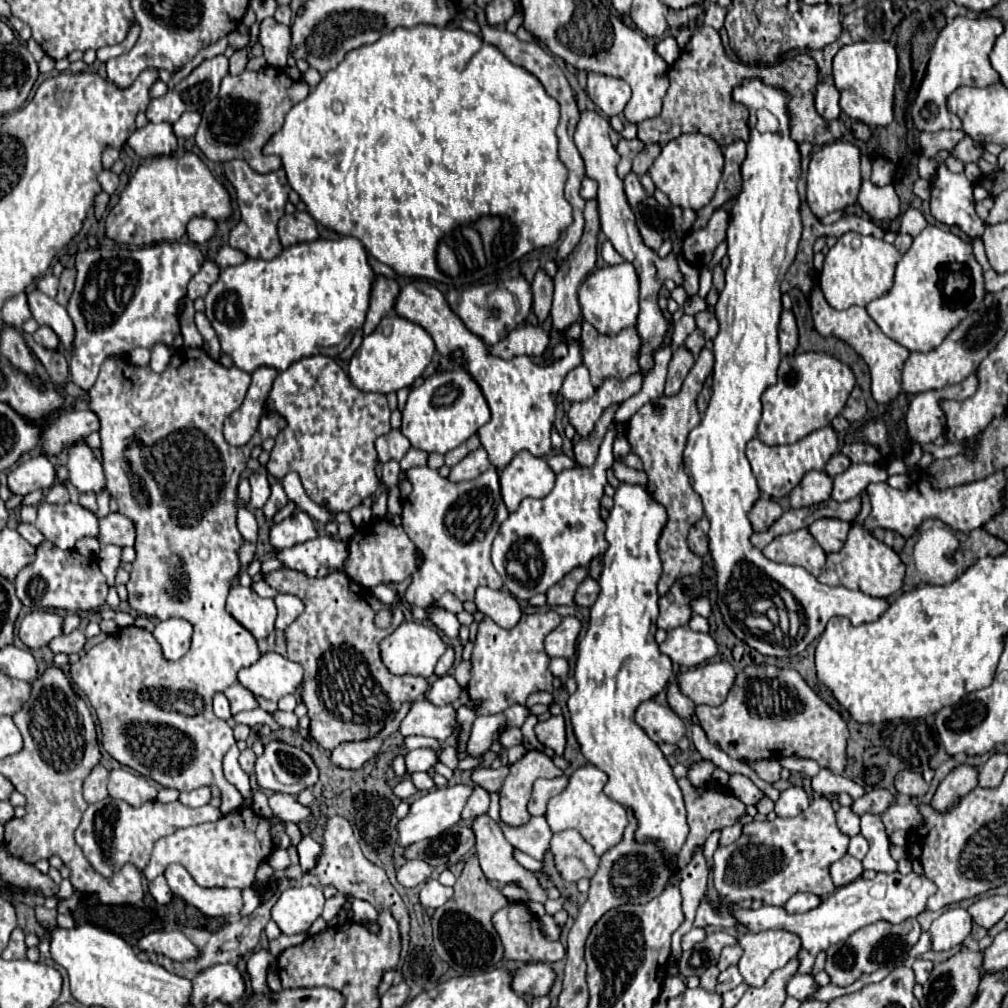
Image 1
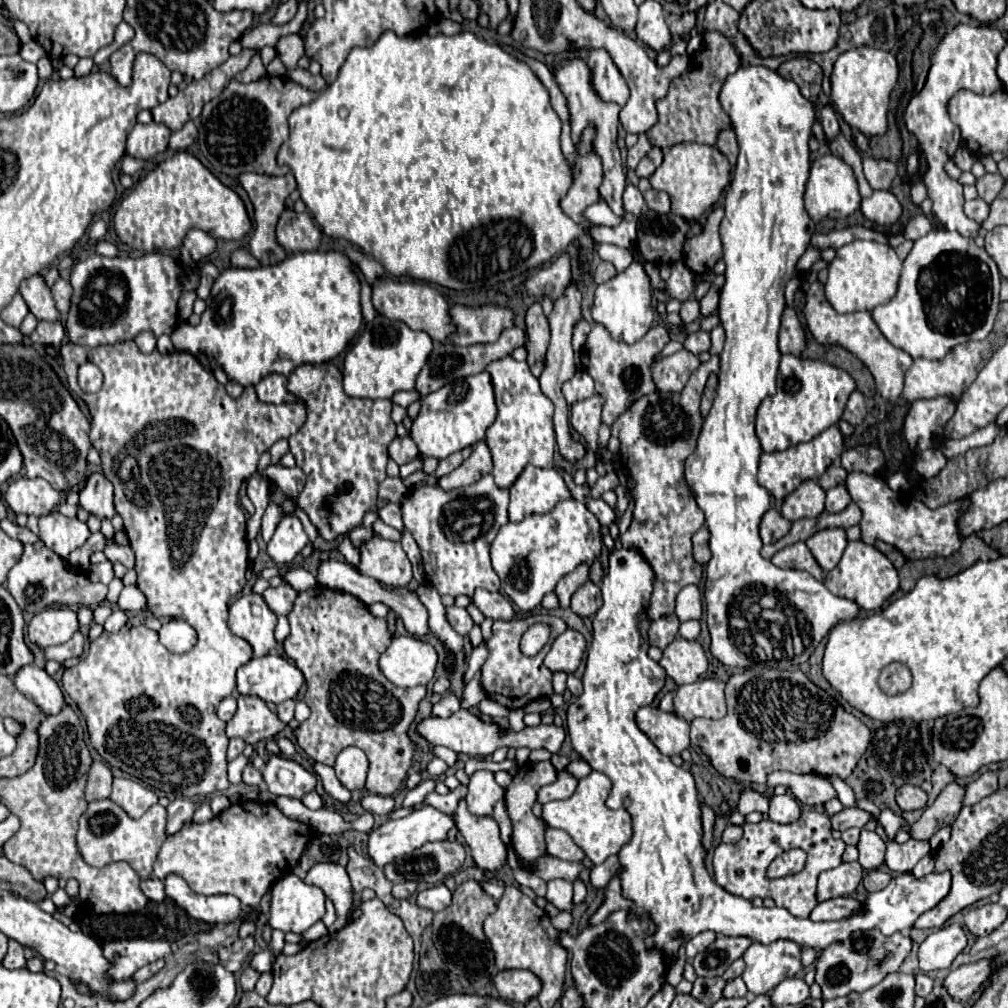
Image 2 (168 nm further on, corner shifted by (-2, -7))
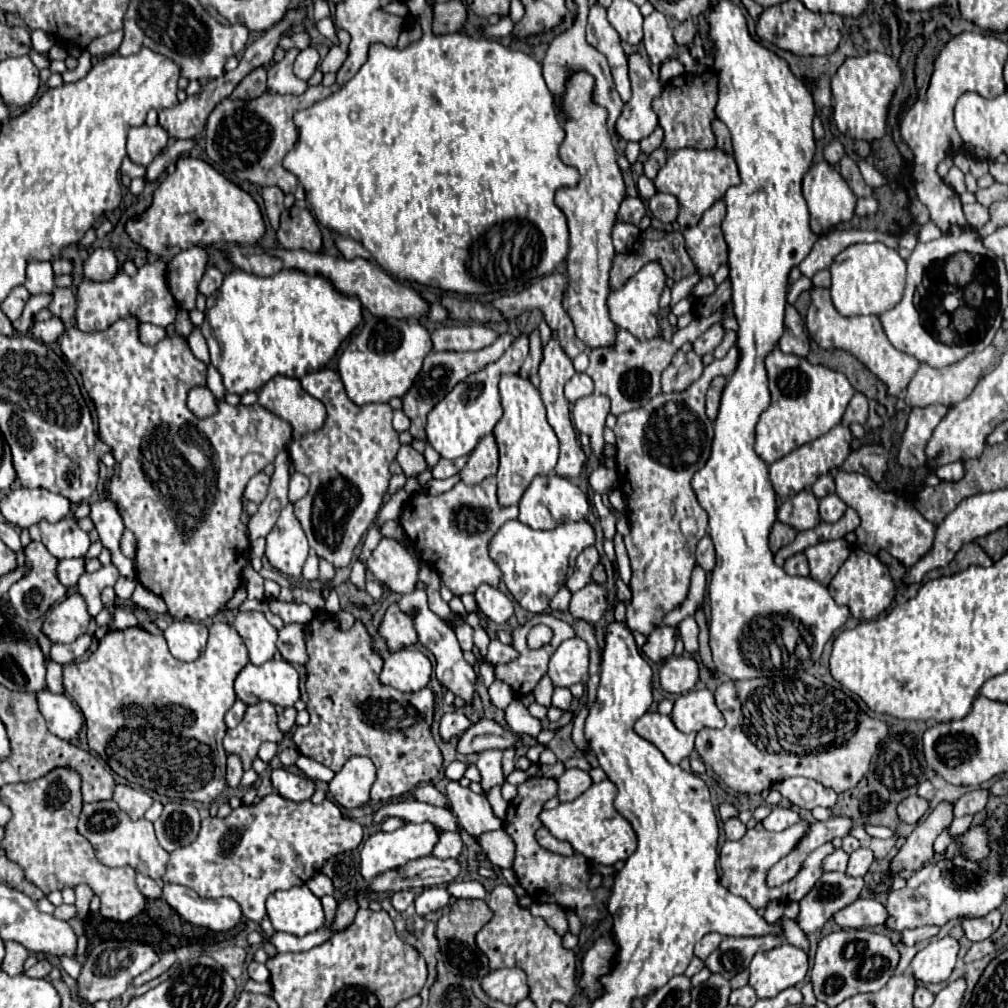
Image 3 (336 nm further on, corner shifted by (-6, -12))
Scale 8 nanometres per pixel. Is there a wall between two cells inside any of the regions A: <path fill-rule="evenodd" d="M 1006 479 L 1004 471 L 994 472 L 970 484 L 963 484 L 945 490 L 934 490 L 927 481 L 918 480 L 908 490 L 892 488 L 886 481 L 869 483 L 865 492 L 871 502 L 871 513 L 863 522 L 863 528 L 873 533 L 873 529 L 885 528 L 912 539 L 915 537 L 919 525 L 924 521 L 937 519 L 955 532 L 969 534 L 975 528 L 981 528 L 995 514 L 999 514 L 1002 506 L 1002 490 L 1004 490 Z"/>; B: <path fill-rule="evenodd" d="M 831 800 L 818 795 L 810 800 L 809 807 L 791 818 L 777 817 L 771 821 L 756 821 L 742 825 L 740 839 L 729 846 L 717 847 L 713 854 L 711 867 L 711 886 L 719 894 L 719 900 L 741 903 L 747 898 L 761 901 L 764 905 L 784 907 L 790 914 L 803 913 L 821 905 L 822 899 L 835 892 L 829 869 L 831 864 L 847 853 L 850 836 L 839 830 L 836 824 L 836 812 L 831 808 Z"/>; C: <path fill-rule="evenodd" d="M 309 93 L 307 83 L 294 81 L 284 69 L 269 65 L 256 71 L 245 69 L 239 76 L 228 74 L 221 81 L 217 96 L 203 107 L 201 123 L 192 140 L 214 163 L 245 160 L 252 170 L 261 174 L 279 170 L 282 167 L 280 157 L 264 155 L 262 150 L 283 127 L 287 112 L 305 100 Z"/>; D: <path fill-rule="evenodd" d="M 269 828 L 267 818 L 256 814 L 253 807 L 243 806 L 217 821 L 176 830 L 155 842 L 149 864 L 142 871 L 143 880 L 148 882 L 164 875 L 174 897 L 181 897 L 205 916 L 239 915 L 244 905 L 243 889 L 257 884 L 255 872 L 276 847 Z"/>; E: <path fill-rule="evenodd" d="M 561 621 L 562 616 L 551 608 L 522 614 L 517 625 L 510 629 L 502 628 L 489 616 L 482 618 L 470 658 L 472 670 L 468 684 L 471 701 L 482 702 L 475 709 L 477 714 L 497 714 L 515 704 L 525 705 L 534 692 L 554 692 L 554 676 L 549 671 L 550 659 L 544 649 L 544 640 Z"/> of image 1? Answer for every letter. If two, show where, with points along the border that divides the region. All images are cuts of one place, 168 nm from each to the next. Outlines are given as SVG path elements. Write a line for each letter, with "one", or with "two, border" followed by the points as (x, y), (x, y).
A: one
B: two, border (822, 898), (815, 893), (798, 892), (784, 906)
C: one
D: two, border (164, 874), (164, 870), (171, 863), (179, 863), (202, 887), (237, 887), (242, 890)
E: one

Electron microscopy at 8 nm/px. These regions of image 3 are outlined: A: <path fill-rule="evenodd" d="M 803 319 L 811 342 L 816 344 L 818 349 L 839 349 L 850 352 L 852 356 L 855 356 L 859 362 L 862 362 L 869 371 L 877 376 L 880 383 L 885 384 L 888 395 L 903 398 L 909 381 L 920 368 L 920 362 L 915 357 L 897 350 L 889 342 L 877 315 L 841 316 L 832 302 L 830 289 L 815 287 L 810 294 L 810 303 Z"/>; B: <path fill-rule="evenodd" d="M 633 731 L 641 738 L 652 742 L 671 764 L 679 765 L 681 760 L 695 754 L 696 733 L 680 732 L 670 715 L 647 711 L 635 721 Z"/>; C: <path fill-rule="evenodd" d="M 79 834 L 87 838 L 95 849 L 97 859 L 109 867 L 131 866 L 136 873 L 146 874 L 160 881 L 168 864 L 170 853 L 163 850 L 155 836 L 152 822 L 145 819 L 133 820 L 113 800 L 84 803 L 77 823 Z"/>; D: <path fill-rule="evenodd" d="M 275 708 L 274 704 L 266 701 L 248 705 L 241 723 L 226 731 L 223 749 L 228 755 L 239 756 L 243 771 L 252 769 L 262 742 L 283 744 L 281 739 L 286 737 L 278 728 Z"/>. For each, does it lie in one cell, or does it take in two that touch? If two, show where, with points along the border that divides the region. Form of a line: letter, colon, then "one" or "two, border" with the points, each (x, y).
A: one
B: one
C: one
D: one

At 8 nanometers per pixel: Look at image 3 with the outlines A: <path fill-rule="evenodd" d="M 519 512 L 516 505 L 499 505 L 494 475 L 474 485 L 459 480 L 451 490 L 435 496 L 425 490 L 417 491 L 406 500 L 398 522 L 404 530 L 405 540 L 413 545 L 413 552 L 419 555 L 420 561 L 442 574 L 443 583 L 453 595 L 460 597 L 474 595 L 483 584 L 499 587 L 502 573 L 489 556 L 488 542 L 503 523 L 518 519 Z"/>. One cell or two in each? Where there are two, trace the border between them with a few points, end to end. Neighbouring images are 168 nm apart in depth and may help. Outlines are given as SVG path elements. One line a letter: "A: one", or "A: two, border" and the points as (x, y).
A: one

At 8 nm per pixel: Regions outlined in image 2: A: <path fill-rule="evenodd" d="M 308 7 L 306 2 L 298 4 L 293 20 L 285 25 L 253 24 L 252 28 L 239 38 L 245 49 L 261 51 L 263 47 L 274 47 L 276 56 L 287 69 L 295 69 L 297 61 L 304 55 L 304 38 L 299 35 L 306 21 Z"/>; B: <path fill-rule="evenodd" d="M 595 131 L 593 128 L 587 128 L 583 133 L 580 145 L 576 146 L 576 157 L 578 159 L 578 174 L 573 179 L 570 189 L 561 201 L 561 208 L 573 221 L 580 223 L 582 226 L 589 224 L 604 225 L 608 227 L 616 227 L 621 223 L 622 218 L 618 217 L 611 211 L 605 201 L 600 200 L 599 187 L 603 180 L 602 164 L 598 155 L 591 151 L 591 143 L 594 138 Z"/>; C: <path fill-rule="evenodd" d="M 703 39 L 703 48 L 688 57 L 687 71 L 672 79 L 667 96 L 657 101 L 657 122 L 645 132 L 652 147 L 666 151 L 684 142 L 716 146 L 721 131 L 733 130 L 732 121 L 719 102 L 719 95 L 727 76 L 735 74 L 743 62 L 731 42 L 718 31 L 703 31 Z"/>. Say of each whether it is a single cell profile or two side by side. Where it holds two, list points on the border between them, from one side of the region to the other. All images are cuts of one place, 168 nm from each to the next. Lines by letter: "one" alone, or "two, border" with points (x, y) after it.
A: two, border (297, 33), (283, 34), (274, 46)
B: two, border (600, 200), (589, 204), (582, 211), (582, 215), (589, 223)
C: one

